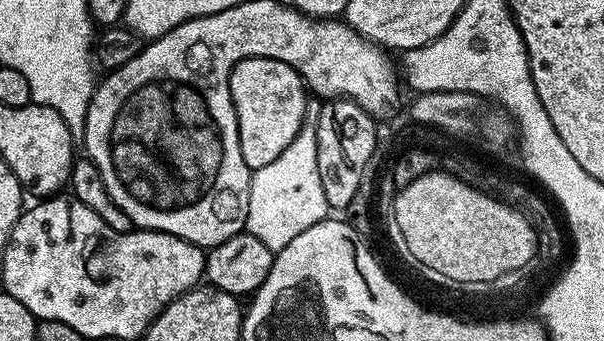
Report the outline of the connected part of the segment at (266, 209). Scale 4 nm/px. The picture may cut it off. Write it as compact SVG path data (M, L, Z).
M306 108L305 121L301 124L299 135L291 139L291 147L287 147L275 163L252 170L249 179L245 229L255 235L259 243L267 243L267 247L274 251L287 247L295 235L303 235L307 227L315 227L315 223L326 220L331 213L327 195L323 195L323 183L319 179L317 114L316 108Z

